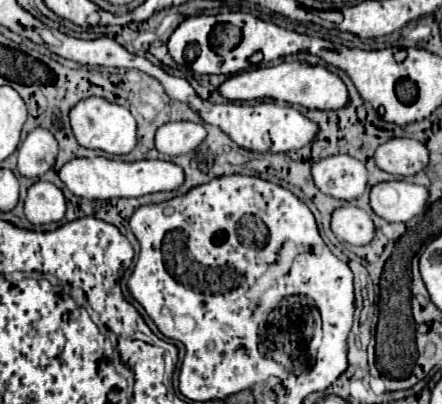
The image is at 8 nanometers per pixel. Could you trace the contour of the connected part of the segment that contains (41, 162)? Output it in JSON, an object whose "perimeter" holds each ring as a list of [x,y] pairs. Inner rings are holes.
{"perimeter":[[[35,127],[19,147],[19,173],[23,177],[41,177],[49,171],[57,157],[57,139],[51,131]]]}

